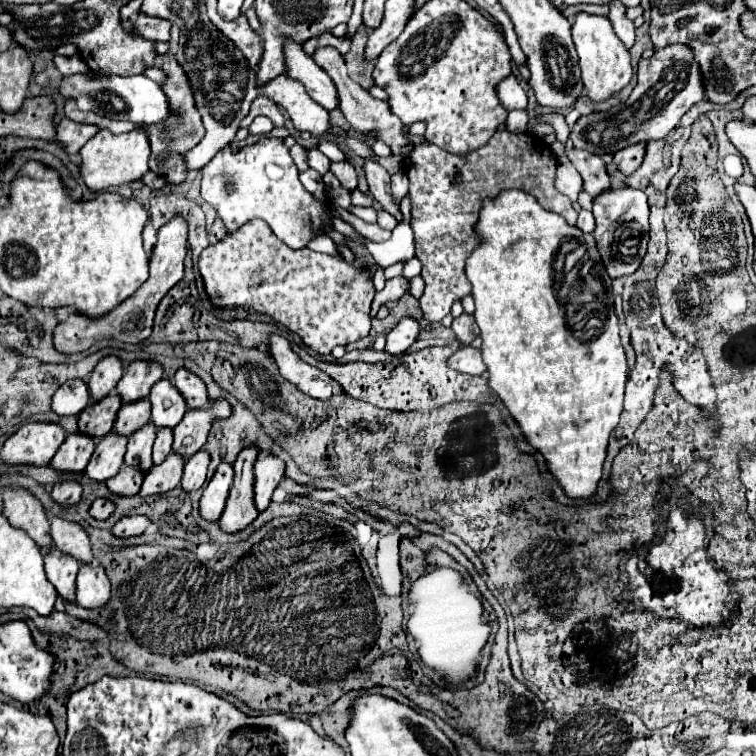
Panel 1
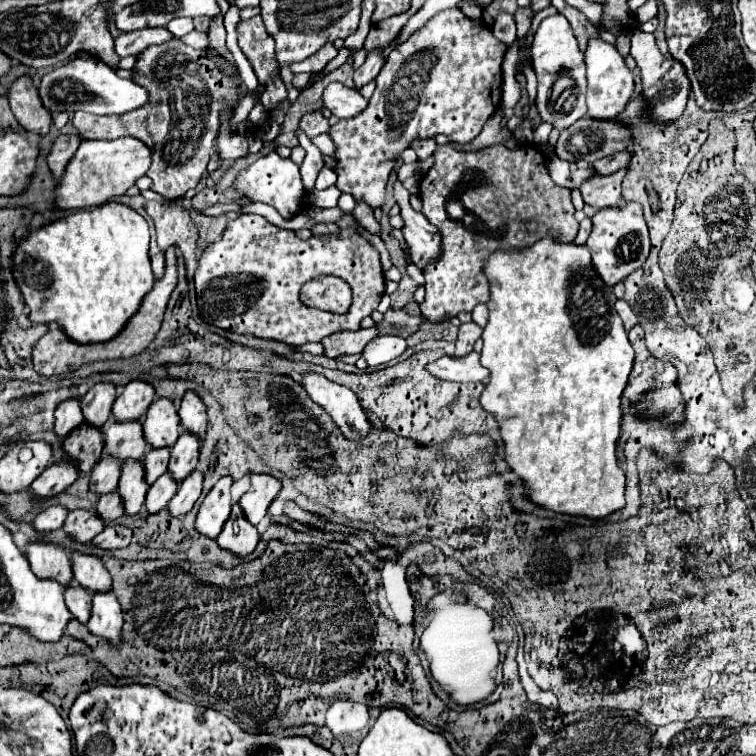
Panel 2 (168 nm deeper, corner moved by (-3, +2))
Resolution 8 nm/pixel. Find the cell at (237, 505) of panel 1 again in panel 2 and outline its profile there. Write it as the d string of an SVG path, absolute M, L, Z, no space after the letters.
M234 503L234 505L232 505L230 519L226 521L220 537L216 539L218 545L220 545L222 549L228 549L228 551L244 557L244 555L248 555L248 553L254 551L258 539L260 539L258 529L244 517L240 505Z

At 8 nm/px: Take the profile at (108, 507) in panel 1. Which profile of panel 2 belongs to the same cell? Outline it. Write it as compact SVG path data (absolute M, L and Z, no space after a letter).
M88 509L70 511L64 521L64 531L70 533L80 543L92 541L104 529L104 521L94 517L94 513L96 511L88 511Z

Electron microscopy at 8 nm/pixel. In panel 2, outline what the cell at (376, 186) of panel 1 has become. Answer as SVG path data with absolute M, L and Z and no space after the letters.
M394 181L394 199L396 205L400 207L400 217L404 219L404 239L410 247L410 257L412 261L422 269L424 263L432 261L440 253L440 233L430 221L412 209L410 205L410 193L402 185L402 181Z

